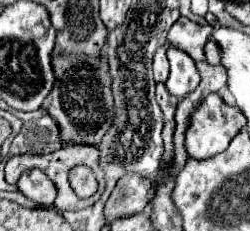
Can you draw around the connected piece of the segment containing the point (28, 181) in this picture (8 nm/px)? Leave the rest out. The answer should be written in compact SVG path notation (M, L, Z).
M23 174L23 178L17 182L19 190L35 200L35 202L41 202L41 204L51 204L53 198L57 196L57 190L55 190L55 184L45 176L45 174Z

